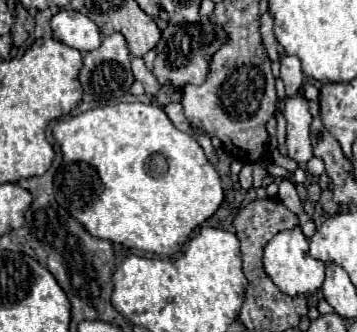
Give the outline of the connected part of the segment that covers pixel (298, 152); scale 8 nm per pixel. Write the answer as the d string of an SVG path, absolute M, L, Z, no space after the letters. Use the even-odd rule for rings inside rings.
M301 95L287 99L285 119L287 119L287 139L285 139L287 155L297 163L307 163L313 157L313 149L309 141L311 113L307 109L307 101Z

